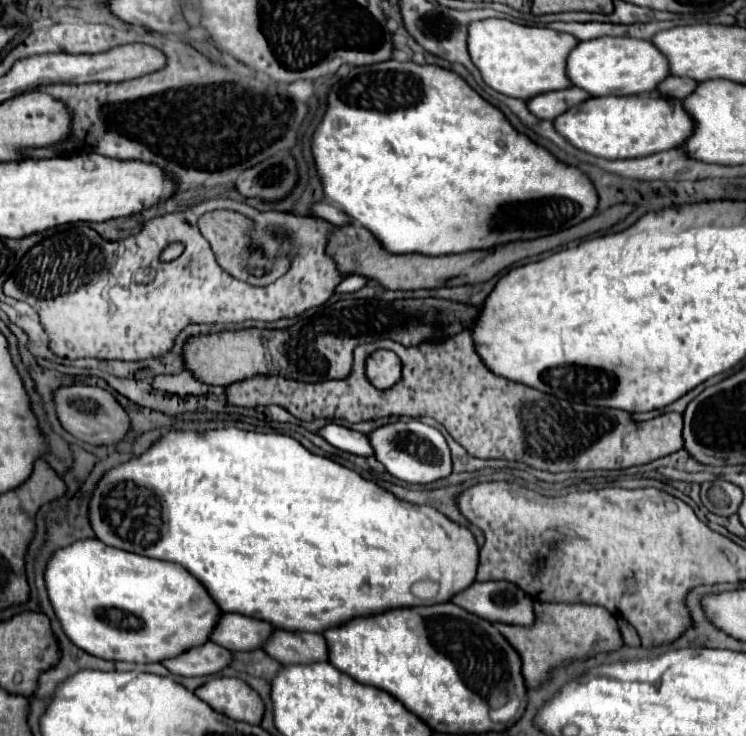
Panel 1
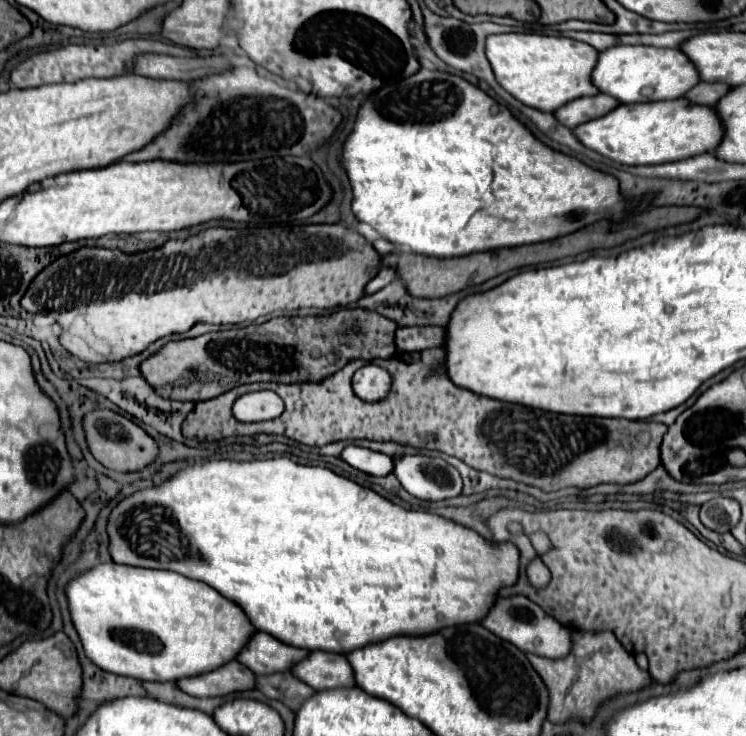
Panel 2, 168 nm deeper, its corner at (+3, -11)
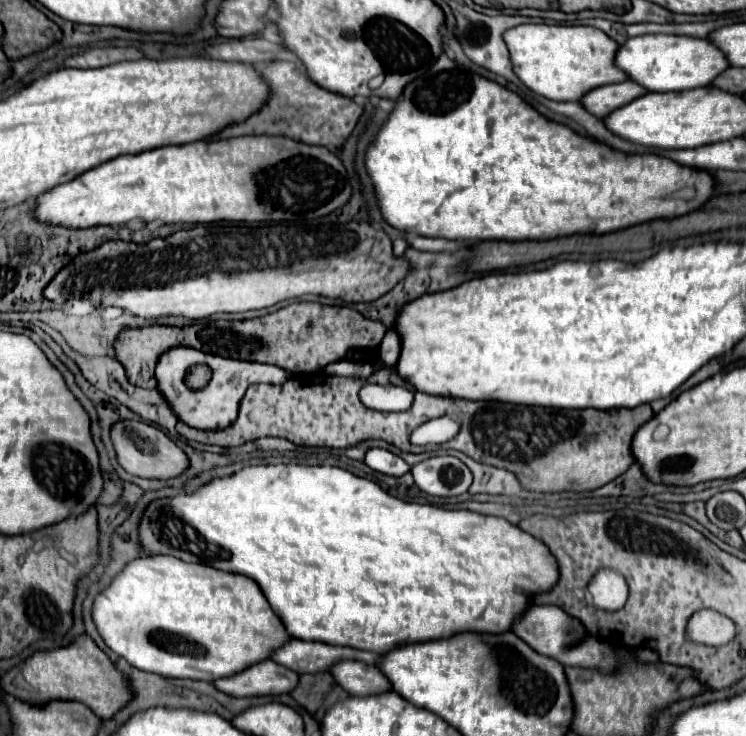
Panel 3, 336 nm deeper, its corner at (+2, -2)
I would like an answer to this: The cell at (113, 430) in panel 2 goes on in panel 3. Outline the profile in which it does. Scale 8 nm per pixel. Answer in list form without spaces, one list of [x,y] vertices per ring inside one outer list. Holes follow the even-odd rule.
[[[140,421],[116,423],[112,429],[112,441],[114,441],[120,465],[132,475],[138,475],[144,479],[172,479],[182,475],[190,467],[188,455],[176,443],[172,443],[160,429],[148,423],[140,423]]]

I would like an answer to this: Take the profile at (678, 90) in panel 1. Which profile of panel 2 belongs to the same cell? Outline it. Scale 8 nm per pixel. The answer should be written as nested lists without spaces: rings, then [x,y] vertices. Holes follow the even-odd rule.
[[[695,84],[695,88],[691,88],[685,98],[693,104],[701,104],[701,106],[715,106],[715,102],[727,94],[729,86],[727,84]]]

